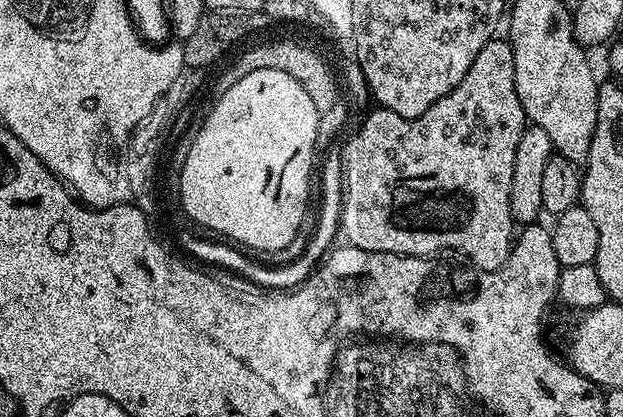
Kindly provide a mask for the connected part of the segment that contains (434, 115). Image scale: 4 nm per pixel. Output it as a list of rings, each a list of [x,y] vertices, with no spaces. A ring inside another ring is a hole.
[[[493,39],[478,51],[478,59],[470,63],[470,71],[430,111],[417,117],[403,117],[389,109],[373,108],[373,113],[360,125],[360,130],[348,141],[344,149],[344,210],[340,213],[340,225],[344,228],[343,240],[347,244],[374,251],[375,253],[401,253],[403,257],[432,257],[440,255],[443,249],[461,249],[469,257],[477,270],[489,273],[500,269],[508,262],[514,244],[514,218],[510,207],[510,183],[514,179],[514,155],[518,155],[518,139],[522,139],[526,128],[526,118],[522,99],[518,99],[518,91],[514,87],[514,51],[507,40]]]

